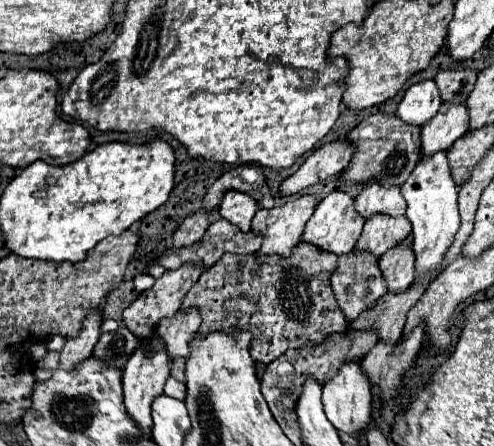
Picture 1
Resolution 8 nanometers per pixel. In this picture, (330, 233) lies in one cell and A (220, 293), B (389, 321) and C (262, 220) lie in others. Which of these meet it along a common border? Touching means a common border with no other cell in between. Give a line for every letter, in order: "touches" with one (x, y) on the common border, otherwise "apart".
A: touches (319, 248)
B: apart
C: touches (307, 220)

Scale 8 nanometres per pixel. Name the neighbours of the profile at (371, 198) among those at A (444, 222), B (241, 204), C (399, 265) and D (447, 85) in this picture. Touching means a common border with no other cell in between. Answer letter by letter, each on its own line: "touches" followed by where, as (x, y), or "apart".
A: touches (405, 201)
B: apart
C: apart
D: apart

